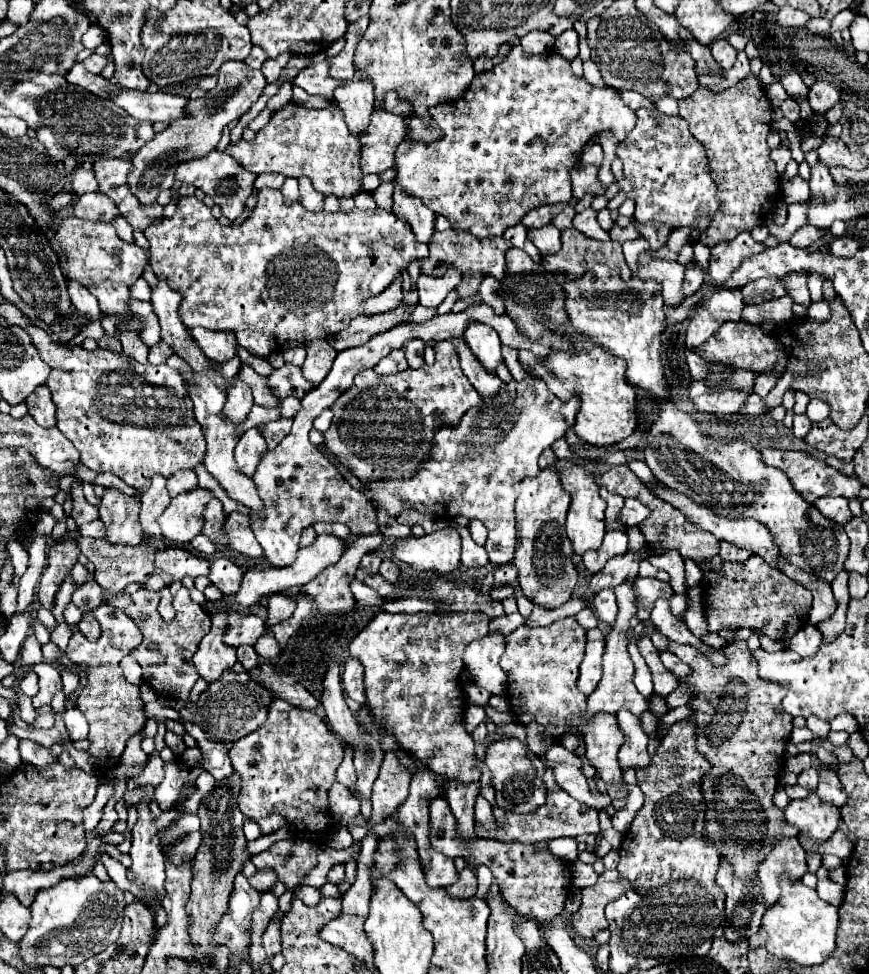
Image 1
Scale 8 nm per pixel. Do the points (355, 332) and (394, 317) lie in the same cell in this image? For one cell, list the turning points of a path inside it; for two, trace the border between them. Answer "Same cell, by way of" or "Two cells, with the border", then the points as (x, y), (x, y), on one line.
Same cell, by way of (373, 326)

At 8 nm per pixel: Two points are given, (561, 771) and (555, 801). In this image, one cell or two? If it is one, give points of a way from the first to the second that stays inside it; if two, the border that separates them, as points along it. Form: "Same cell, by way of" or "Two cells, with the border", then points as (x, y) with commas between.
Two cells, with the border (548, 767), (552, 770), (555, 782), (568, 795), (571, 795), (576, 801), (584, 805), (597, 809), (599, 812)

